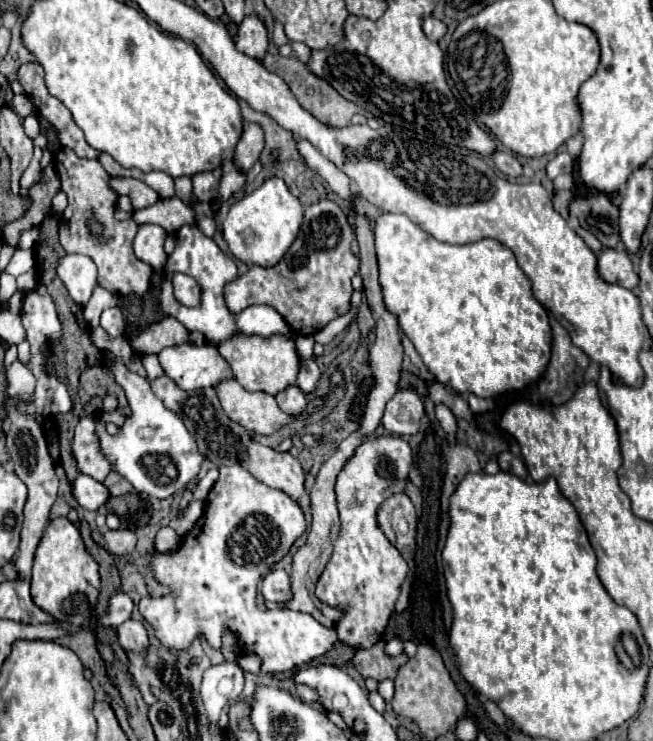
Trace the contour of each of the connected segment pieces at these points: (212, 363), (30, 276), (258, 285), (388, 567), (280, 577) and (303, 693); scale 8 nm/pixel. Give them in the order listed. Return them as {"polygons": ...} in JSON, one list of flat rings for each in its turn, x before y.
{"polygons":[[[210,345,190,351,162,351,158,359,164,373,186,391,214,387,224,379,232,379,230,365]],[[30,269,28,273,22,273,22,275,18,277,18,289,20,289,20,291,30,291,30,289,34,289,36,281,38,281,36,269]],[[324,199,324,201,318,201,318,203,310,205,304,211,302,231,298,233,294,245,288,249,288,253,284,255,284,259,278,265,268,267,268,269,264,269,260,265,252,265,244,275,236,277,232,283,228,283,224,287,226,307,232,313,240,313,250,305,270,305,284,317,288,327,292,331,296,331,298,335,318,333,332,319,346,315,348,309,350,309,350,297,352,297,350,279,358,273,358,267,360,267,360,259,350,253,352,239,354,239,354,231,348,225,348,217,334,201]],[[396,435,368,437,356,449,352,461,340,471,336,481,336,497,340,509,340,537,334,543,334,553,318,579,316,597,332,607,344,609,344,617,336,625,338,639,352,649,368,649,382,639,400,587,408,573,408,565,394,545,380,533,376,525,376,509,394,493,404,491,404,481,412,467,410,445]],[[274,569,270,571,264,581,262,581,262,595,266,601,272,603,288,603,292,593,290,593,290,575,284,569]],[[296,685,296,695,302,699,302,701,308,701,308,703,314,703,318,705,318,693,306,685]]]}

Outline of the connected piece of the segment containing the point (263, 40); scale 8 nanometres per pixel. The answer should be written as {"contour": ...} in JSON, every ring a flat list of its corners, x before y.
{"contour":[[244,17,244,21,238,27,236,49,252,59,262,61,262,57,266,55,266,49,268,49,268,35,266,35,266,27,260,19]]}

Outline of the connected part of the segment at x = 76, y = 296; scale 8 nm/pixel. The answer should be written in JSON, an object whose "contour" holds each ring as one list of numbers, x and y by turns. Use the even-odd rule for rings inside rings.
{"contour":[[66,255,58,261,56,275,64,283,68,295,84,307,96,287,96,263,84,255]]}

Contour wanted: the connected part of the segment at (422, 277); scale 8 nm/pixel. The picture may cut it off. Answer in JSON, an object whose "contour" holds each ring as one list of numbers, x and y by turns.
{"contour":[[380,213,374,221,374,239,384,305,398,317,400,329,414,343,436,381,456,393,470,391,478,397,494,397,504,391,524,389,526,383,538,381,544,375,552,329,544,307,532,295,528,277,508,247,496,239,482,239,468,245,442,243,398,213]]}

